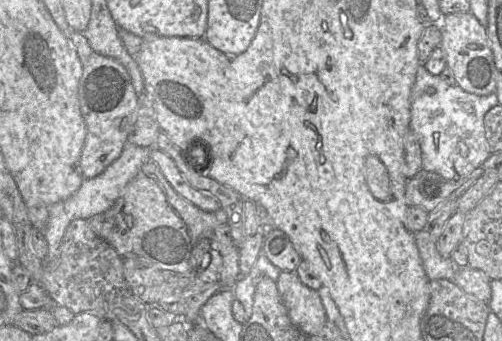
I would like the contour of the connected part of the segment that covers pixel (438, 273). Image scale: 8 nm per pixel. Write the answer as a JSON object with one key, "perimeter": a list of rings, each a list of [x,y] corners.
{"perimeter":[[[425,230],[414,233],[414,238],[428,278],[453,280],[460,267],[451,257],[444,257],[438,252],[437,241],[433,241]]]}

